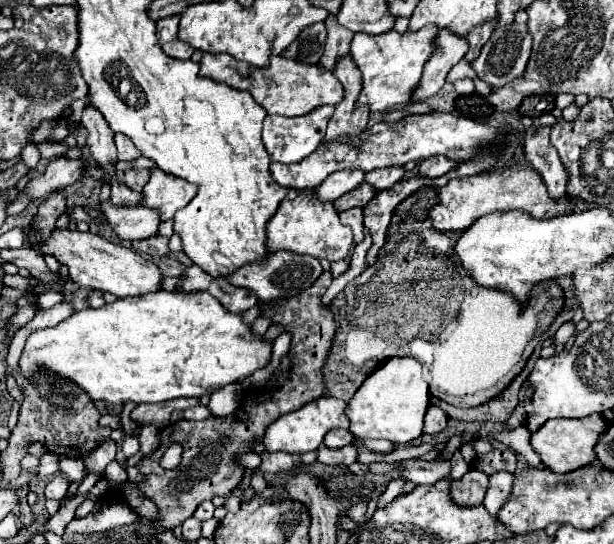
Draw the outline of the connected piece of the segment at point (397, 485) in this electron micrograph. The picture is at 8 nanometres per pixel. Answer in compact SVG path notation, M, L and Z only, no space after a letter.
M394 479L394 481L390 481L388 487L386 487L386 491L378 497L378 505L376 505L376 507L378 507L378 509L386 507L392 499L396 499L396 497L400 495L402 487L404 487L404 479Z

